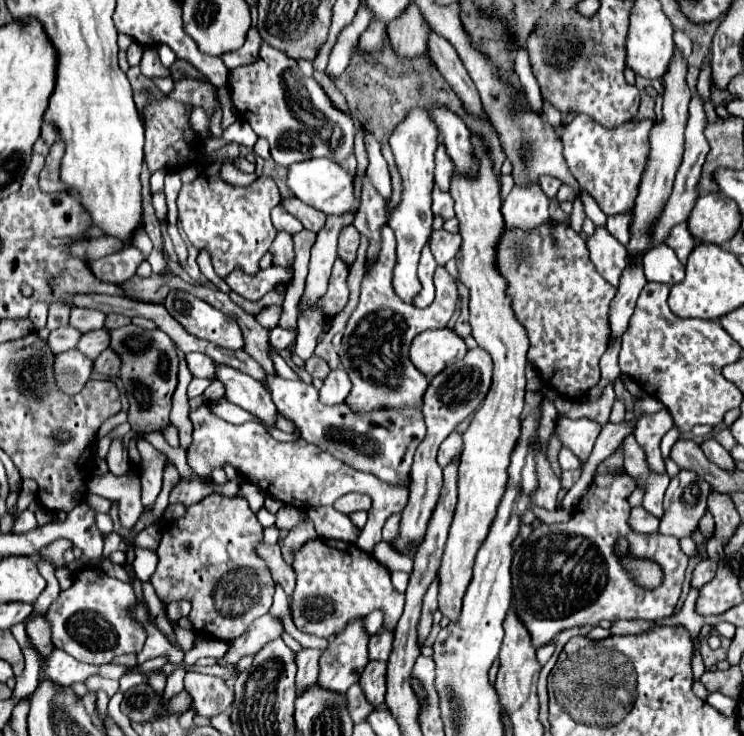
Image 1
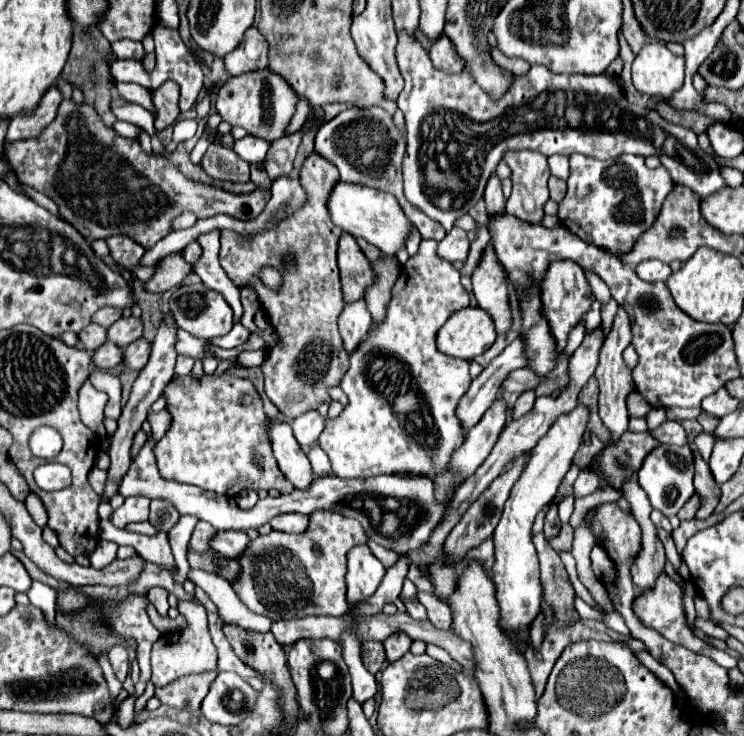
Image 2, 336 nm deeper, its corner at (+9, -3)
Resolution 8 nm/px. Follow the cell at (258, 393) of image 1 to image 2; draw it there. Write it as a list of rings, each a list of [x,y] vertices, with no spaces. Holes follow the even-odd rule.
[[[268,420],[268,432],[272,438],[274,456],[284,476],[290,480],[294,488],[308,488],[314,480],[314,472],[308,456],[302,452],[302,448],[298,448],[298,442],[294,440],[292,428],[286,422]]]

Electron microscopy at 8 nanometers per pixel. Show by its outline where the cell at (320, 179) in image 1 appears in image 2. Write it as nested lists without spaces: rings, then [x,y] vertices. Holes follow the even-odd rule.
[[[338,182],[330,194],[328,210],[330,210],[332,222],[336,226],[340,226],[344,232],[352,234],[354,238],[368,240],[370,244],[378,246],[388,256],[396,256],[396,252],[404,248],[404,244],[410,238],[410,232],[414,228],[414,224],[408,220],[408,216],[404,214],[404,210],[400,208],[398,200],[392,194],[386,194],[382,190],[374,190],[368,186]]]

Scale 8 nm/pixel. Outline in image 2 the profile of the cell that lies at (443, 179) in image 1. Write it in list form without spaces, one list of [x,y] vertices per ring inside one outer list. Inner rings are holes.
[[[406,30],[398,32],[398,66],[404,76],[404,90],[398,96],[398,108],[404,112],[406,118],[406,138],[408,138],[408,150],[404,156],[404,194],[406,198],[426,212],[426,216],[440,222],[446,232],[452,230],[454,222],[468,214],[468,210],[484,196],[484,188],[492,172],[496,170],[502,156],[510,150],[538,150],[546,156],[552,154],[584,154],[594,156],[600,160],[608,160],[622,154],[636,154],[636,156],[656,156],[660,163],[672,176],[674,184],[686,184],[702,198],[718,192],[720,188],[726,188],[726,182],[722,180],[718,172],[718,164],[712,156],[708,156],[700,146],[696,148],[696,134],[690,128],[672,124],[664,120],[656,110],[640,108],[636,104],[630,104],[622,92],[622,88],[606,74],[600,76],[570,76],[570,74],[552,74],[548,68],[532,66],[522,76],[512,76],[510,90],[498,98],[492,100],[486,90],[480,88],[480,84],[472,78],[468,70],[462,70],[460,74],[446,74],[438,72],[422,44],[410,36]],[[624,114],[632,114],[634,134],[626,130],[624,126]]]

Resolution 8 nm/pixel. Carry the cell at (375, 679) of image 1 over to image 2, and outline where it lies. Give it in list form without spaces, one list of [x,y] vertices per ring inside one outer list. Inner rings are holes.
[[[394,632],[394,636],[386,638],[384,640],[384,648],[386,648],[386,658],[390,662],[402,658],[408,650],[410,650],[410,644],[412,644],[412,638],[406,636],[404,632]]]

